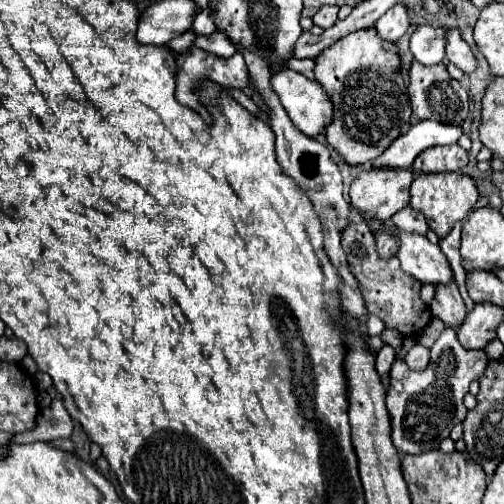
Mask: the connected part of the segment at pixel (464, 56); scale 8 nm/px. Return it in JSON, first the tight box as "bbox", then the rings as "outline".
{"bbox":[445,28,477,72],"outline":[[[447,28],[445,32],[445,40],[447,40],[447,46],[445,46],[445,52],[447,52],[447,58],[449,62],[453,62],[457,68],[461,68],[463,72],[473,72],[477,62],[475,62],[475,56],[471,52],[471,48],[467,46],[467,42],[463,40],[461,32],[457,28]]]}

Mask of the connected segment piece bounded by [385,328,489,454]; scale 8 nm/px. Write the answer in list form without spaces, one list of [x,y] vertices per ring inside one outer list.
[[[445,328],[433,344],[427,370],[411,370],[403,360],[395,360],[389,372],[391,384],[385,398],[391,416],[391,440],[395,448],[405,454],[421,454],[439,448],[439,442],[449,438],[451,428],[463,422],[467,414],[463,396],[469,392],[471,380],[483,374],[487,362],[489,360],[483,350],[465,350],[459,346],[457,334],[451,328]]]

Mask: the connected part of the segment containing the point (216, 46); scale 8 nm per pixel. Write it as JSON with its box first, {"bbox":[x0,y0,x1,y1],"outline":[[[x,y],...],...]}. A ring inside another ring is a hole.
{"bbox":[195,32,235,58],"outline":[[[213,32],[209,36],[195,36],[195,46],[213,52],[221,58],[229,58],[231,54],[235,54],[235,48],[231,44],[227,44],[227,38],[223,38],[223,34]]]}

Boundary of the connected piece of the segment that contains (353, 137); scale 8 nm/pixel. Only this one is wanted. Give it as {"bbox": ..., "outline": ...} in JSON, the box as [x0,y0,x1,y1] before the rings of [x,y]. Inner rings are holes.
{"bbox":[315,26,411,166],"outline":[[[373,26],[361,28],[357,32],[351,32],[331,46],[327,46],[317,58],[315,58],[315,80],[331,94],[333,106],[335,106],[335,120],[331,126],[327,126],[325,136],[327,142],[343,156],[343,160],[351,166],[369,164],[375,160],[391,142],[401,134],[403,124],[411,118],[411,104],[409,94],[405,88],[405,82],[401,78],[401,56],[395,42],[385,42],[379,38],[377,30]]]}

